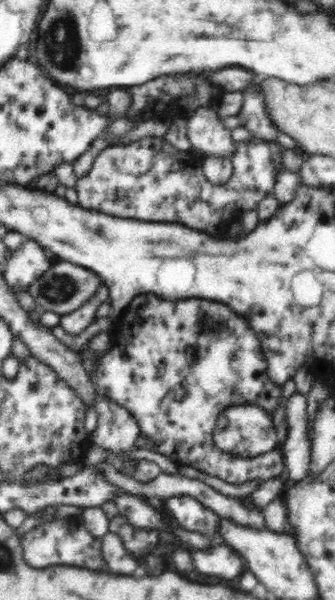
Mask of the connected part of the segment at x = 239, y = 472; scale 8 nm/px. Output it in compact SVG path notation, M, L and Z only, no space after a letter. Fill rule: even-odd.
M149 292L148 294L137 294L129 302L129 305L125 306L120 312L117 323L109 331L110 336L113 340L112 348L99 356L97 361L94 361L95 371L89 372L88 375L90 383L93 385L94 392L99 392L103 396L110 397L120 402L123 407L126 407L137 420L138 426L140 427L140 433L150 435L157 443L160 443L158 452L165 457L171 458L171 461L176 465L191 466L200 471L209 471L215 477L227 481L227 483L234 483L239 485L249 480L261 480L267 481L271 477L277 477L283 473L284 458L282 452L277 449L269 451L269 453L263 454L260 458L255 459L241 459L227 454L221 454L215 448L213 443L213 432L218 423L218 419L221 414L225 411L229 411L233 406L257 406L257 409L263 410L263 413L267 414L269 418L275 415L277 407L279 407L279 398L282 397L283 385L277 384L277 381L273 381L273 377L269 371L269 361L265 358L265 351L261 346L260 337L257 333L246 323L245 319L242 319L227 305L211 301L204 300L201 298L189 298L180 300L166 300L159 298L154 293Z

